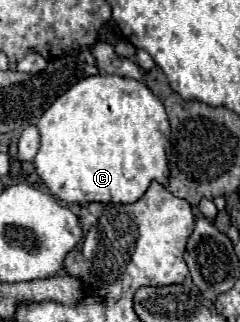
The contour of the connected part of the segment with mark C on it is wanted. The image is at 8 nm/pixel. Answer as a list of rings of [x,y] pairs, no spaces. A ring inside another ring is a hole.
[[[116,74],[88,76],[56,98],[56,102],[38,120],[38,132],[40,148],[34,156],[34,168],[48,186],[50,194],[66,204],[130,204],[142,198],[152,180],[160,182],[162,186],[168,184],[170,168],[164,150],[168,138],[164,132],[170,132],[170,122],[164,104],[150,92],[144,82]]]

